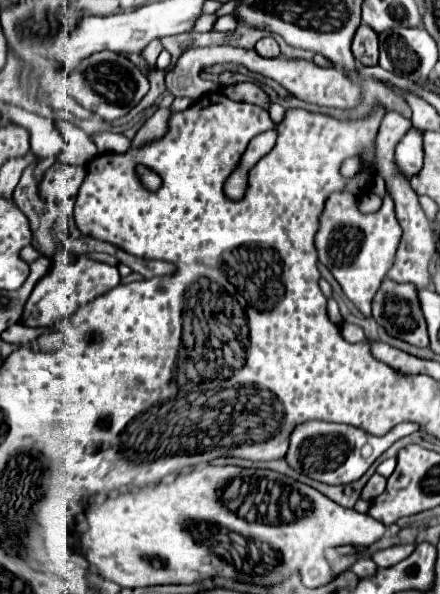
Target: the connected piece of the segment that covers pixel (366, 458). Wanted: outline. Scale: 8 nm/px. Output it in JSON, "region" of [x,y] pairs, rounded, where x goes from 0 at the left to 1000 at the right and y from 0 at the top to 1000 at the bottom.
{"region":[[[691,710],[682,717],[668,721],[668,727],[659,731],[659,754],[650,761],[650,778],[682,798],[705,801],[723,811],[736,815],[795,815],[805,808],[814,808],[818,801],[832,798],[832,791],[845,785],[845,778],[877,761],[900,741],[950,727],[955,717],[936,714],[936,710],[918,710],[895,717],[882,731],[873,734],[845,734],[827,724],[809,724],[805,717],[791,714],[759,714],[759,710]]]}

